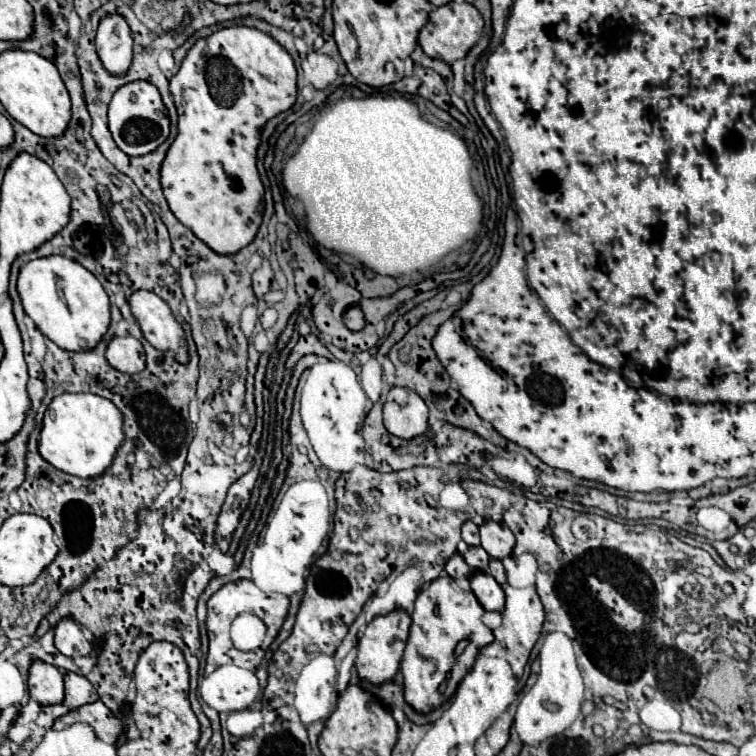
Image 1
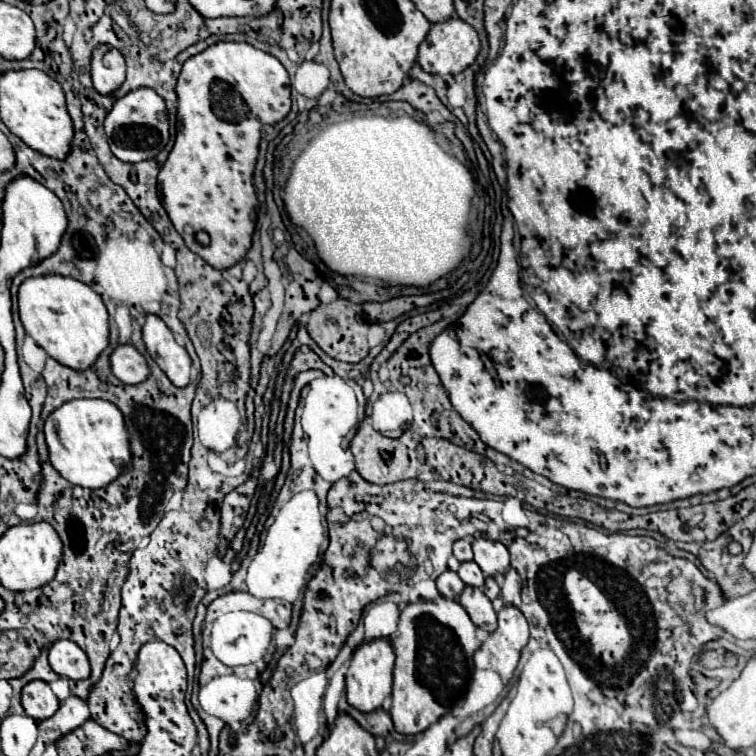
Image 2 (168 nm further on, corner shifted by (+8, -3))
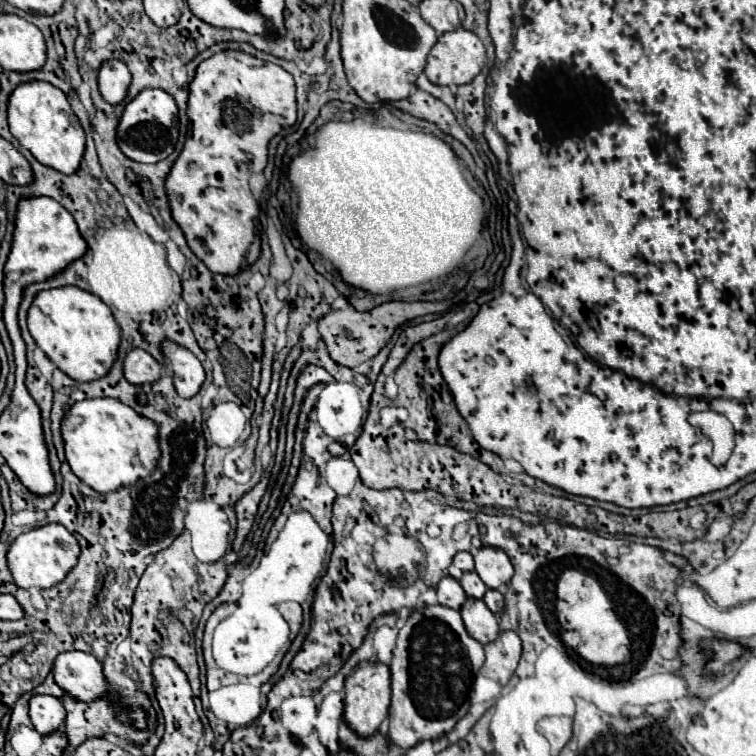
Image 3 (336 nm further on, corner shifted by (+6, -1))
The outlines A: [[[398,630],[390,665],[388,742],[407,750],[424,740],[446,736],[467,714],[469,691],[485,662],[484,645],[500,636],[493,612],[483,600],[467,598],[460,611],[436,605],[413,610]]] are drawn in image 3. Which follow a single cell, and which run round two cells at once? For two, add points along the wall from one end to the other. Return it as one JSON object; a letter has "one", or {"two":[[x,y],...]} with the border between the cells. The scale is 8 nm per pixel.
{"A":{"two":[[460,611],[459,613],[466,631],[483,645]]}}

